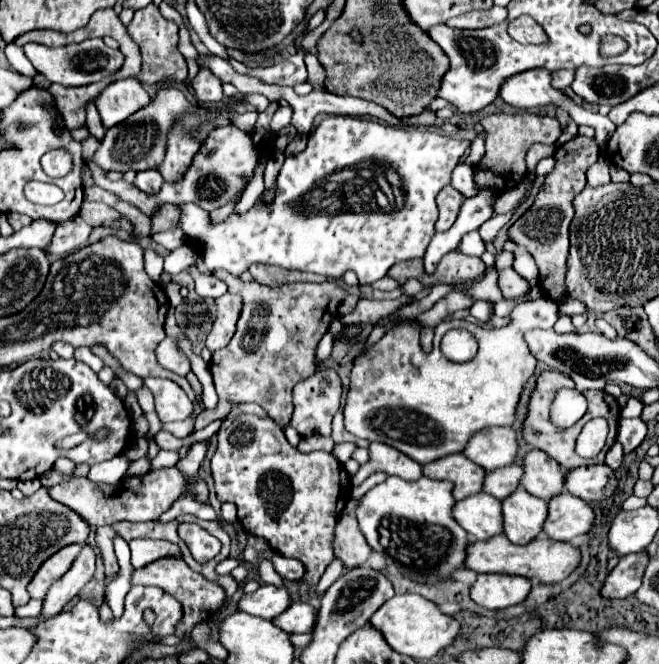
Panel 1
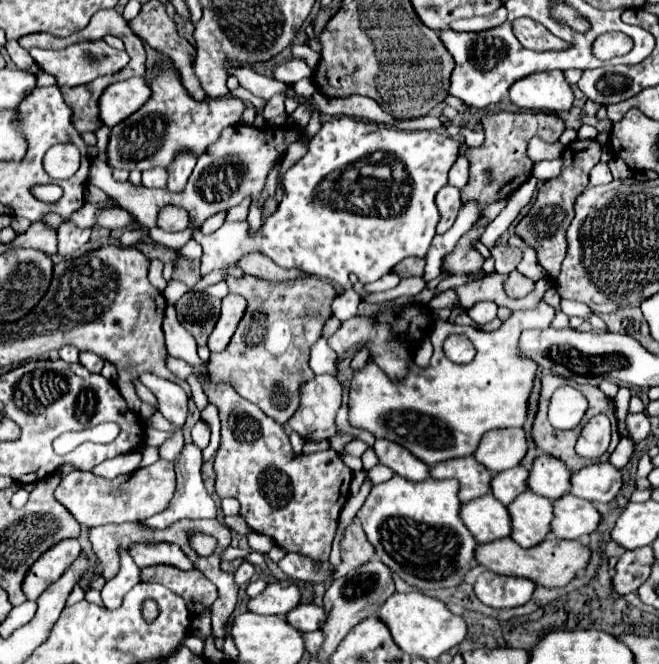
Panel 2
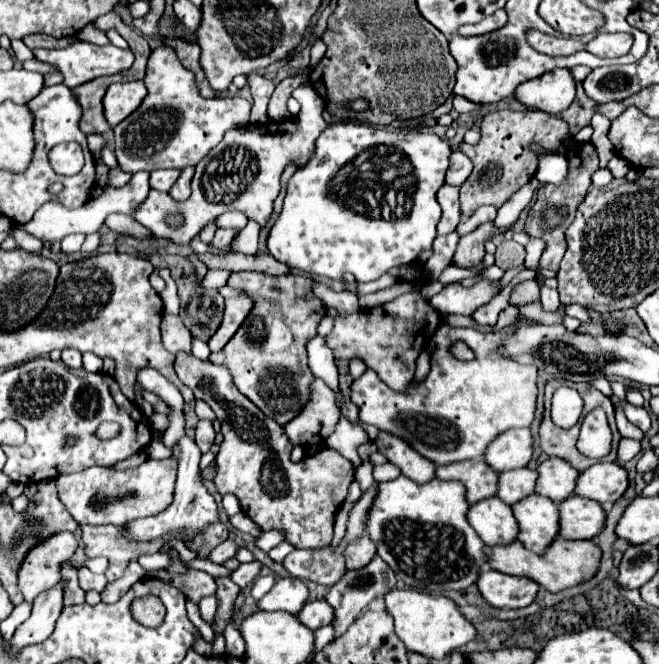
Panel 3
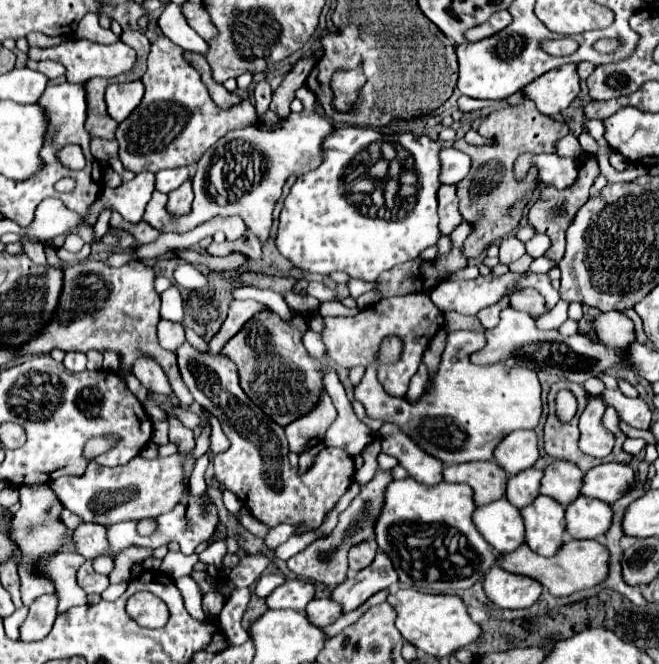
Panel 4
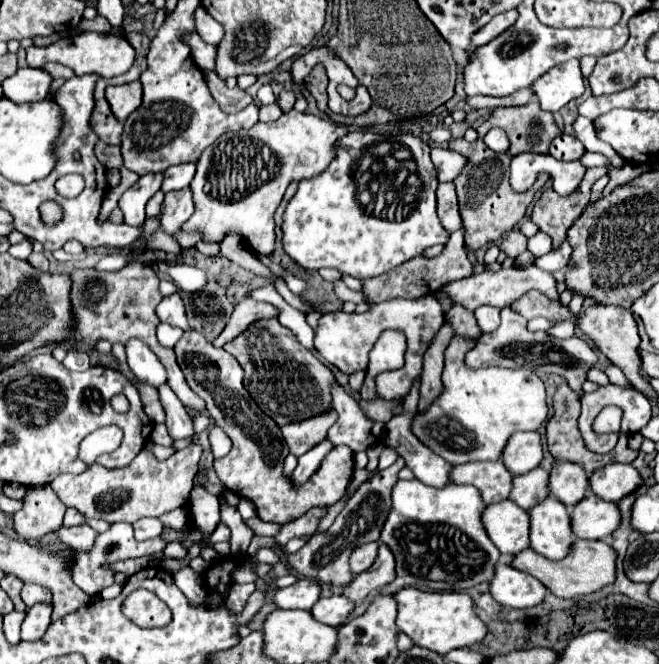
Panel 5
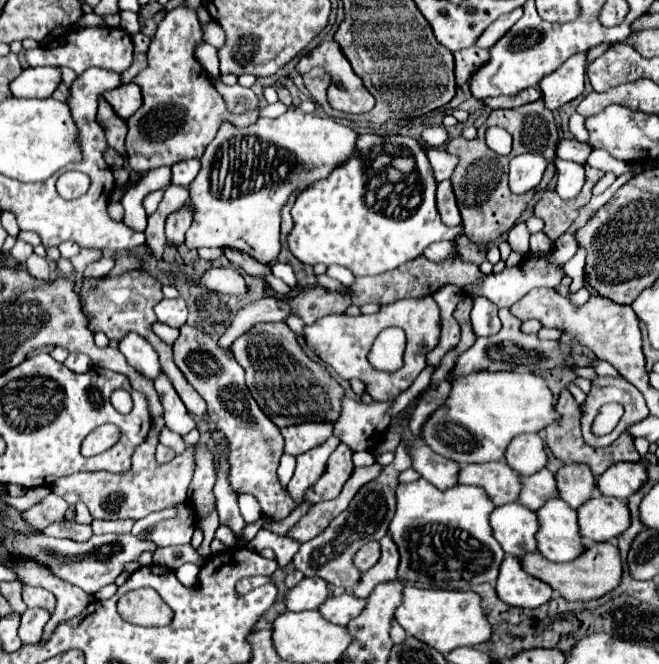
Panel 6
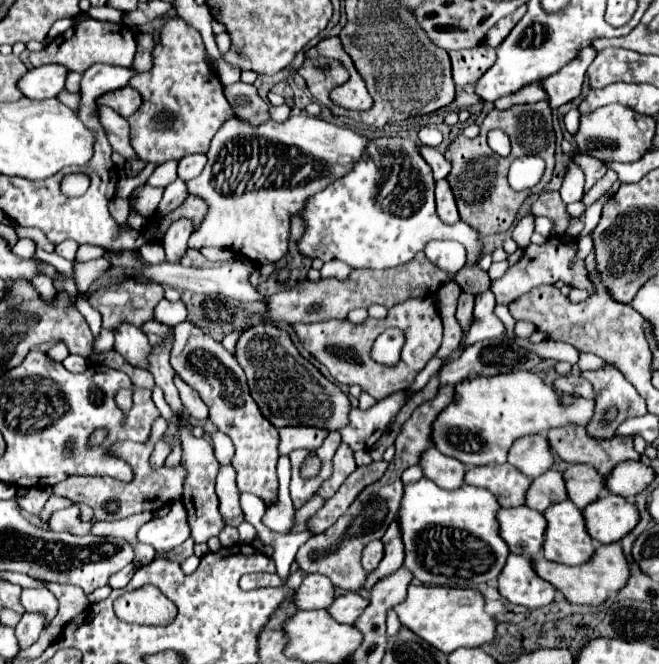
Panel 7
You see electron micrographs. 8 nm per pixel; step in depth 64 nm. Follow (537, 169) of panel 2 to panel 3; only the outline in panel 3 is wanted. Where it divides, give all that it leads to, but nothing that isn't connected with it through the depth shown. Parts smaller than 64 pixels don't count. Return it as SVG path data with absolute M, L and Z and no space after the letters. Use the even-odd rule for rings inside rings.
M546 154L540 158L538 170L536 170L536 178L538 182L546 184L546 182L564 182L564 176L568 172L568 160L566 156L556 156L556 154Z

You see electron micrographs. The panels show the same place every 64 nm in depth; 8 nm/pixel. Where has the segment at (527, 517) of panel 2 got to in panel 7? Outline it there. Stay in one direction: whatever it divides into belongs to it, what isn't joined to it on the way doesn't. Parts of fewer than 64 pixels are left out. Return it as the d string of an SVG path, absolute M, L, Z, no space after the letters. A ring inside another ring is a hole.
M558 502L546 508L546 532L544 532L544 558L560 564L582 564L594 552L594 542L584 528L582 512L570 502Z

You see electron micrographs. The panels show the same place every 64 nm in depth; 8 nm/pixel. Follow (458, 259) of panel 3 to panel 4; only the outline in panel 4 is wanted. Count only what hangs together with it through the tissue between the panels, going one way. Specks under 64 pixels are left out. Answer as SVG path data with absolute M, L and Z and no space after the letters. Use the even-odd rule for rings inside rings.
M524 102L518 106L508 106L504 110L496 110L490 116L486 116L478 128L480 136L492 138L494 144L484 146L472 146L466 140L456 140L454 148L468 154L472 158L470 174L456 186L458 198L460 198L460 214L474 224L472 234L464 240L462 254L466 260L478 258L494 240L500 236L510 234L514 228L518 228L522 208L526 206L528 198L532 196L536 182L536 168L530 168L522 182L514 176L514 162L522 154L542 154L542 152L554 152L556 142L568 134L568 126L564 122L558 122L550 116L544 116L536 110L532 102Z

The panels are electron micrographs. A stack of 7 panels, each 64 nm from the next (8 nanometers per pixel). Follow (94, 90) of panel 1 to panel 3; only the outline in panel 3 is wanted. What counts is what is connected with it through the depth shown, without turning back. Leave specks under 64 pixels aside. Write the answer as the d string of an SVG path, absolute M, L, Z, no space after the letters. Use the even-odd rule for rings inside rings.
M104 76L104 78L96 78L96 80L90 80L88 84L80 84L72 88L74 98L82 108L80 130L84 134L90 134L90 132L102 134L110 130L110 124L104 120L104 114L102 114L102 96L106 88L118 80L122 80L122 76Z

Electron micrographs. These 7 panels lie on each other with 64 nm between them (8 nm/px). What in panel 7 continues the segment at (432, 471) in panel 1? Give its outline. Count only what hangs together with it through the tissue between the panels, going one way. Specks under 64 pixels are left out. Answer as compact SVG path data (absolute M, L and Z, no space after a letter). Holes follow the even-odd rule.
M506 462L468 468L464 474L464 484L490 490L502 508L510 508L524 504L524 494L530 486L530 478Z

